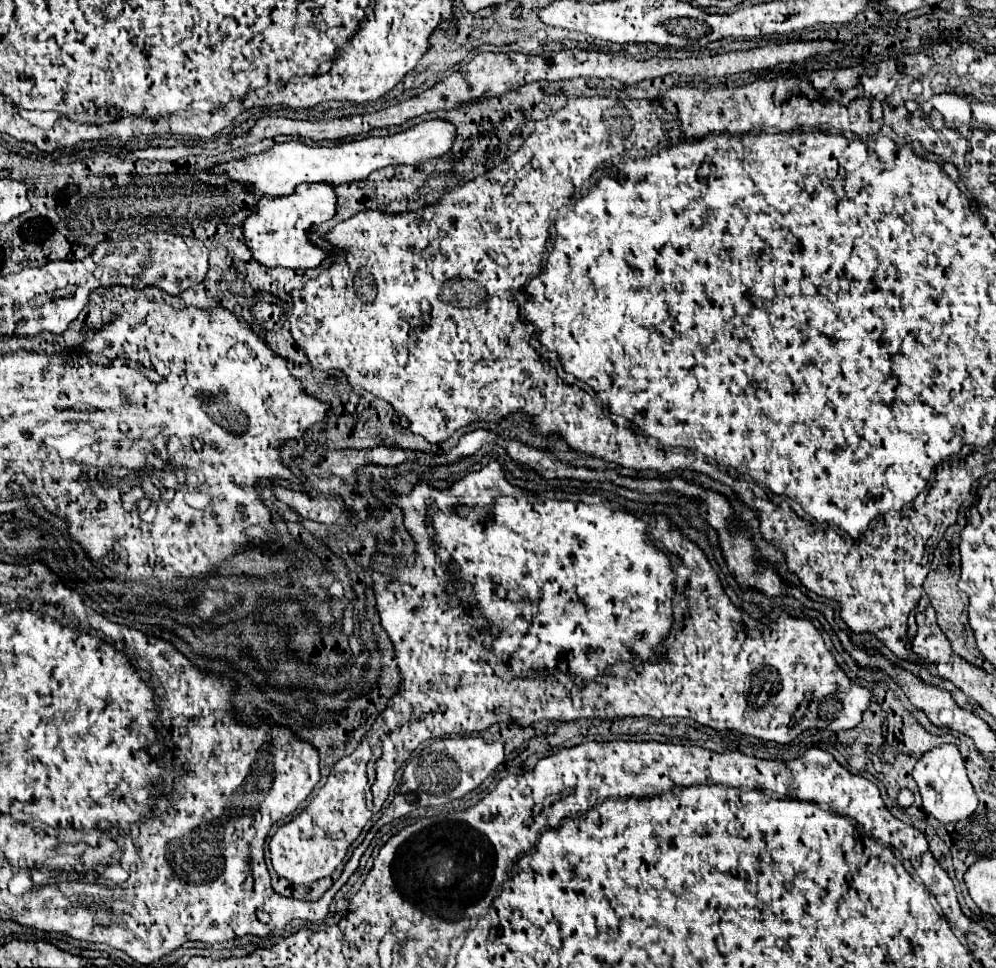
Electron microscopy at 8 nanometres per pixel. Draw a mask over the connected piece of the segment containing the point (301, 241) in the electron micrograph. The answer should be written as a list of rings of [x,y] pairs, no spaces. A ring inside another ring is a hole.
[[[315,183],[315,185],[301,185],[293,195],[287,197],[263,197],[257,207],[255,215],[251,215],[243,225],[245,243],[251,249],[253,257],[265,267],[287,267],[287,269],[309,269],[319,267],[331,251],[317,247],[309,239],[309,229],[319,227],[321,223],[335,217],[335,185]]]

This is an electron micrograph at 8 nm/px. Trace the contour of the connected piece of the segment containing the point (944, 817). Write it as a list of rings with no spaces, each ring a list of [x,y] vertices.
[[[941,743],[941,745],[933,747],[931,751],[923,753],[923,757],[917,761],[917,765],[913,769],[913,779],[917,781],[925,811],[931,813],[941,823],[961,821],[961,819],[969,817],[977,807],[977,797],[975,797],[973,785],[967,777],[963,757],[955,743]]]

